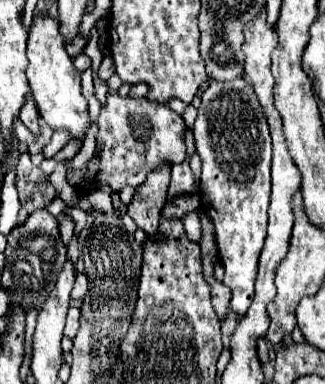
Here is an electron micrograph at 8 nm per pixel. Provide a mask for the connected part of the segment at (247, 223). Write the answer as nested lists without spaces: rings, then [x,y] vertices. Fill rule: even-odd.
[[[236,77],[232,81],[216,83],[210,81],[210,87],[202,93],[202,103],[198,107],[198,117],[194,123],[194,139],[196,151],[202,159],[202,177],[200,177],[200,203],[202,211],[208,213],[216,225],[216,243],[218,255],[226,269],[224,285],[232,289],[230,305],[238,315],[244,315],[252,303],[254,295],[254,279],[258,271],[258,257],[266,239],[266,223],[268,223],[268,205],[270,205],[270,161],[272,161],[272,143],[268,123],[264,119],[264,109],[252,85],[244,77]]]

